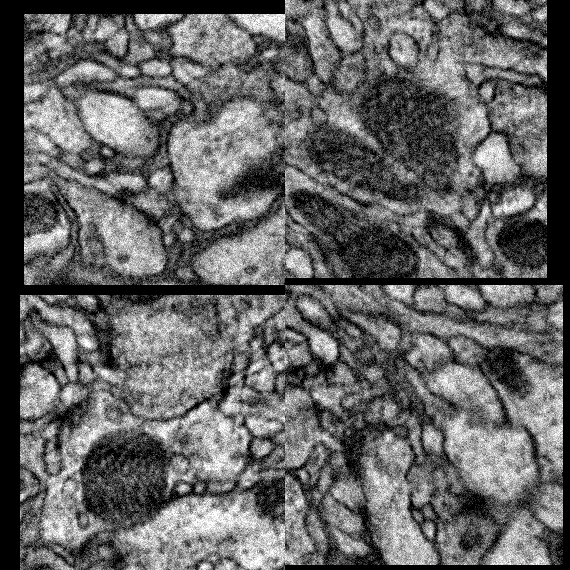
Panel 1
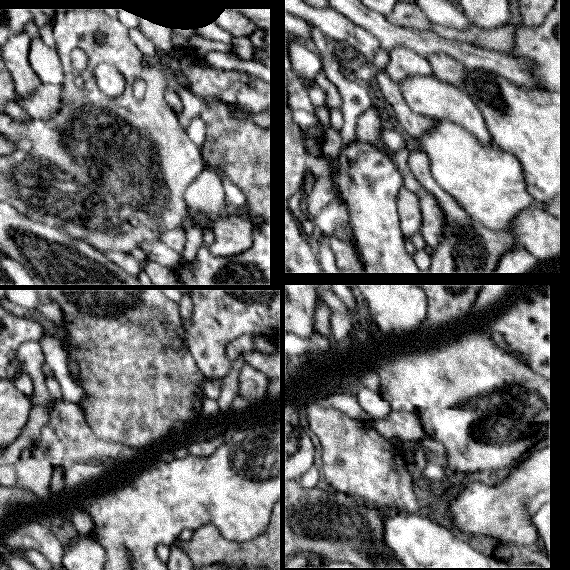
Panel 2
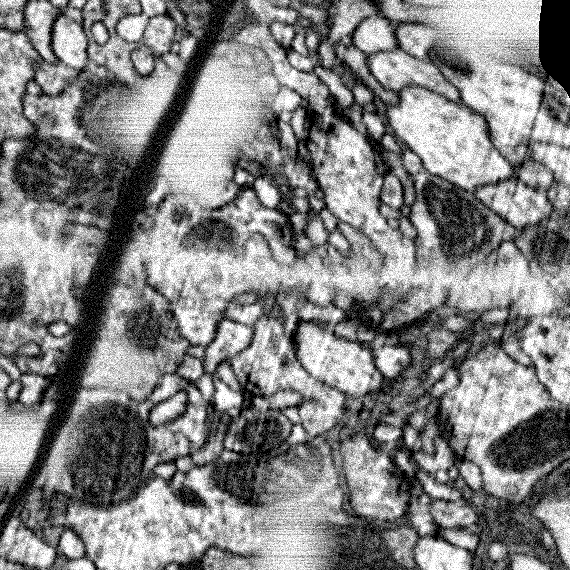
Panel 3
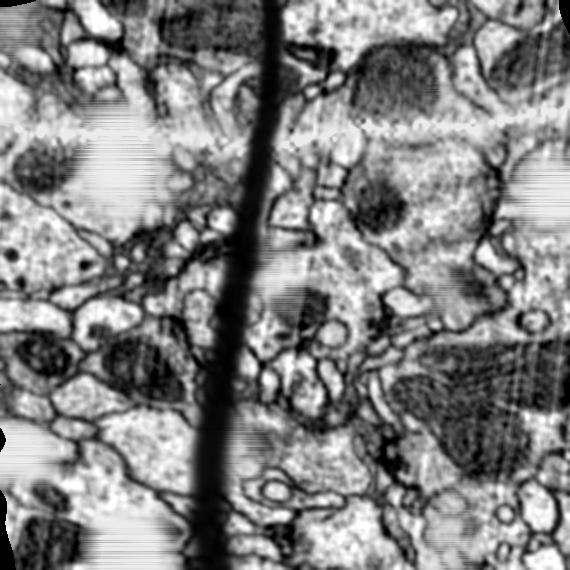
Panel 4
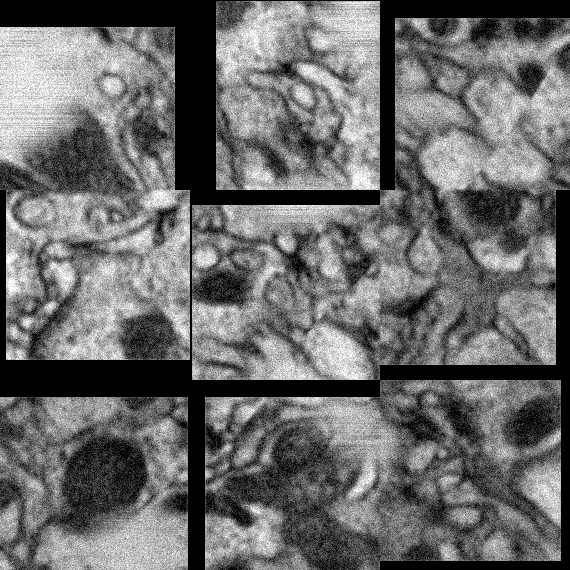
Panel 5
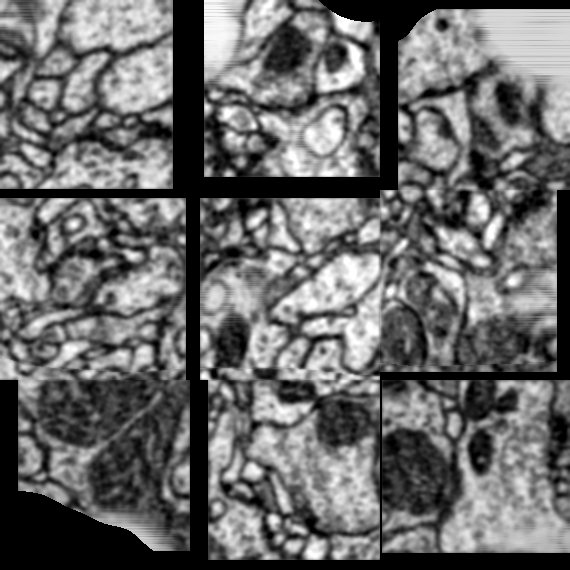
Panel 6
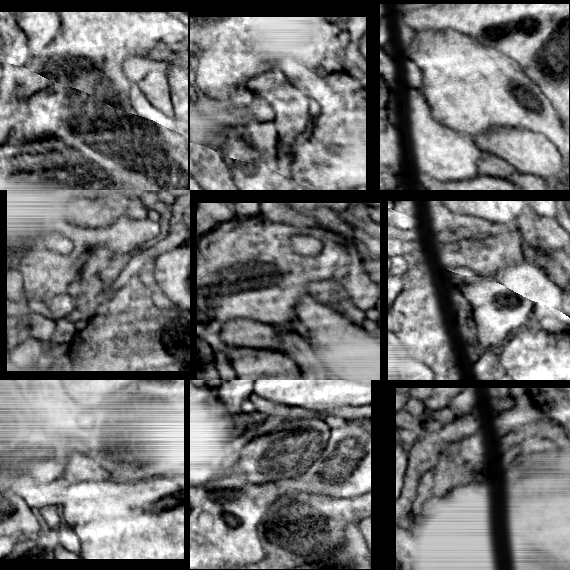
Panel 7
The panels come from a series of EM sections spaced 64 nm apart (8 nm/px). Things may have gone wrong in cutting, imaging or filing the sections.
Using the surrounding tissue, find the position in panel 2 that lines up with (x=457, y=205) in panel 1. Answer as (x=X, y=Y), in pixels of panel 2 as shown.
(x=173, y=245)

